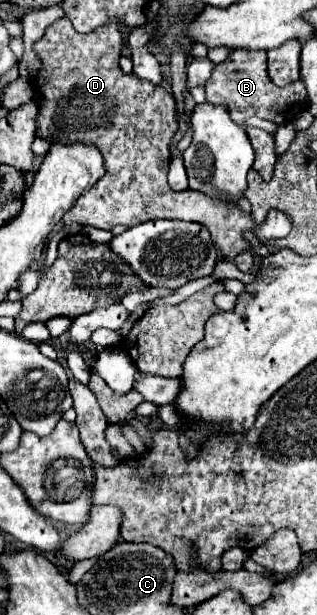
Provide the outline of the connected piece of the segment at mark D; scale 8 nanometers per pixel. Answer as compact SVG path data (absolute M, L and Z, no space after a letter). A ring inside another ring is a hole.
M62 17L54 21L44 37L34 43L34 51L42 59L42 69L38 71L36 79L32 81L32 87L42 93L44 101L38 113L38 135L46 135L50 143L70 143L70 141L94 141L96 147L102 149L104 155L104 167L106 175L90 189L86 191L76 205L62 217L64 223L78 223L78 225L90 225L98 229L112 229L116 225L134 227L144 221L152 219L180 219L180 221L196 221L200 225L206 225L210 231L210 237L222 257L226 261L234 261L236 255L250 251L254 253L252 245L246 241L244 233L252 231L258 241L264 245L268 239L274 237L286 237L292 229L292 221L278 209L270 209L266 215L266 221L258 225L252 217L252 213L242 211L236 203L226 199L216 199L210 195L204 195L194 189L184 191L172 191L166 181L168 173L168 161L170 161L170 139L178 131L178 115L176 115L176 103L174 97L164 87L154 87L148 81L142 81L134 75L122 73L118 59L122 49L122 37L124 23L118 19L110 19L106 25L90 31L90 33L78 33L74 25L70 25L68 17Z

